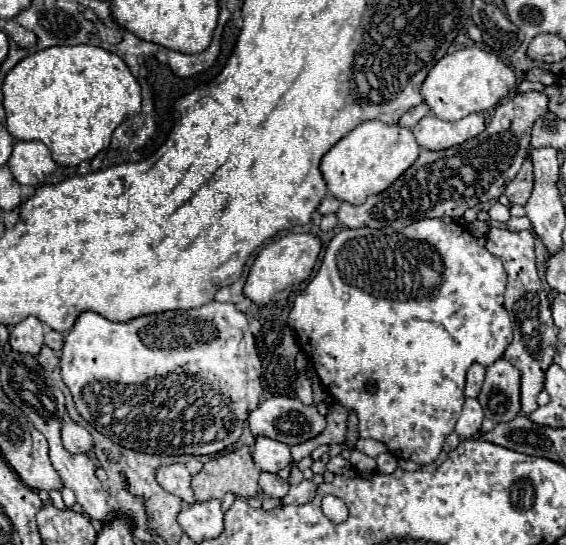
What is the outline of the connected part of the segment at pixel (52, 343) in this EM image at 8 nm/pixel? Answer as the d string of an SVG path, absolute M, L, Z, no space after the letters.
M50 330L50 332L46 332L44 342L46 342L54 352L60 352L60 350L62 350L62 346L64 346L64 334Z

